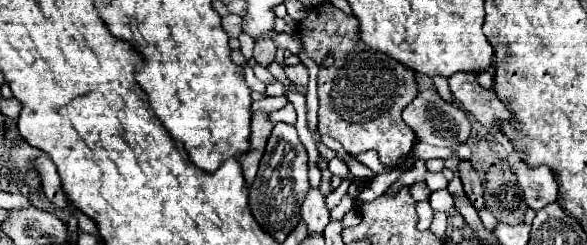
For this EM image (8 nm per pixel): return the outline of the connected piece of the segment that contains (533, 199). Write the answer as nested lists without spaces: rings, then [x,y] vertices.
[[[510,149],[508,161],[512,171],[518,175],[518,183],[524,191],[524,201],[530,209],[540,211],[558,199],[558,183],[548,167],[528,167],[516,149]]]

